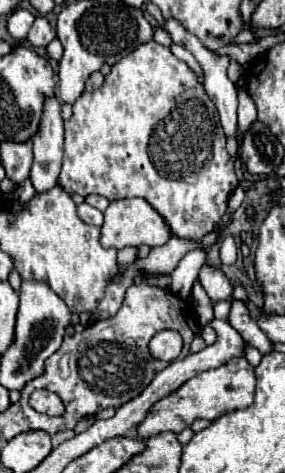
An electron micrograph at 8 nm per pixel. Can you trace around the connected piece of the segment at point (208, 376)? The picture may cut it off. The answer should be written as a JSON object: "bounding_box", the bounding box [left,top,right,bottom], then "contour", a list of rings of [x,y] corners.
{"bounding_box":[136,358,256,440],"contour":[[[232,358],[232,362],[216,368],[206,370],[188,382],[184,382],[178,390],[164,396],[162,400],[154,402],[146,414],[146,418],[138,424],[136,432],[142,440],[148,440],[150,436],[162,434],[162,432],[174,432],[180,434],[184,428],[192,426],[194,420],[216,420],[228,410],[240,410],[254,402],[254,386],[256,386],[256,374],[254,366],[248,364],[246,358]]]}

